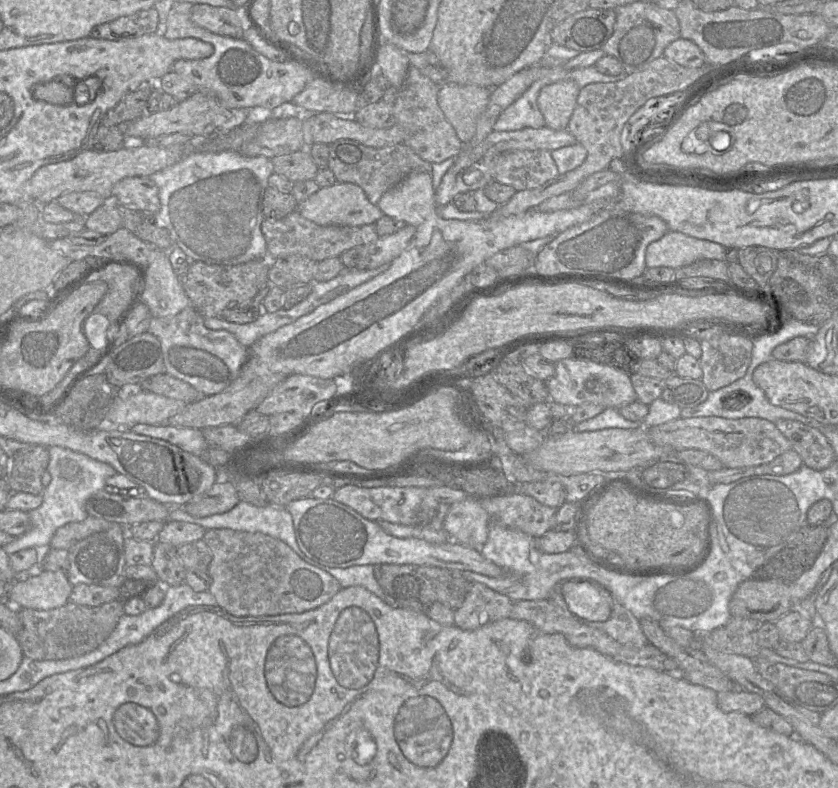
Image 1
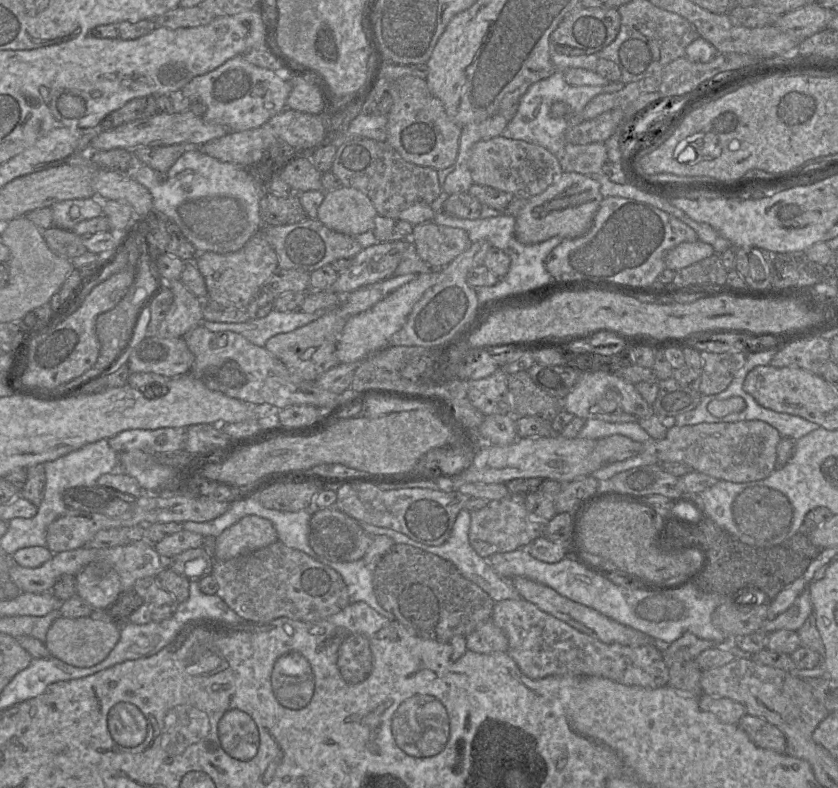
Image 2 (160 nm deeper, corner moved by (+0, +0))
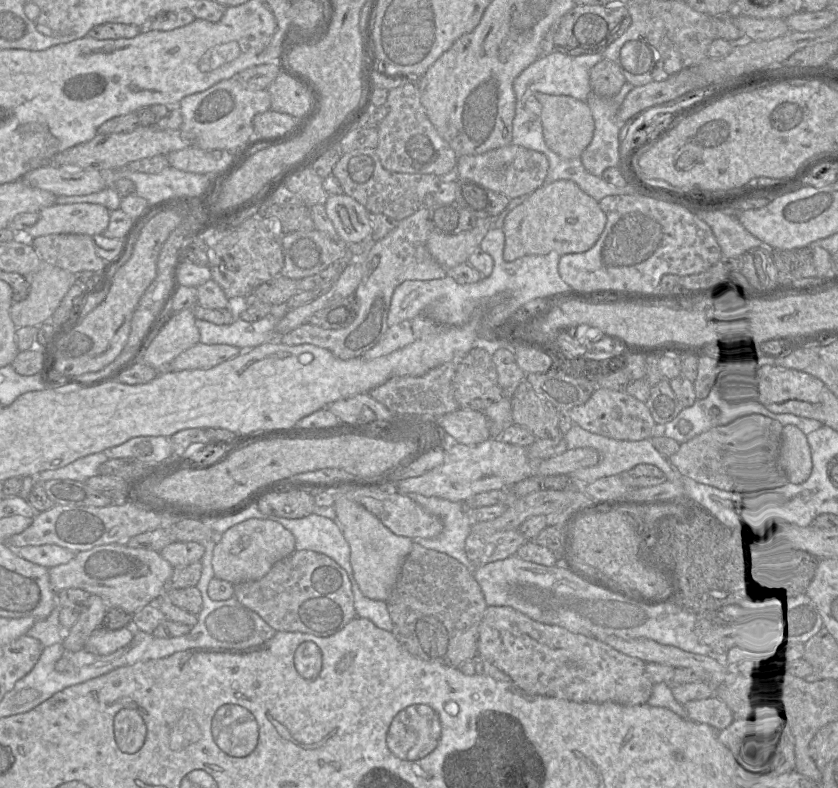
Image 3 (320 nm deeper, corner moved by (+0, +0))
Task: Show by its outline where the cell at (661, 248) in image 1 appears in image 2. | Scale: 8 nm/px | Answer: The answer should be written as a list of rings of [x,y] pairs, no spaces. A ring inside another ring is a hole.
[[[701,240],[683,242],[666,252],[665,267],[673,271],[678,271],[714,254],[714,248]]]

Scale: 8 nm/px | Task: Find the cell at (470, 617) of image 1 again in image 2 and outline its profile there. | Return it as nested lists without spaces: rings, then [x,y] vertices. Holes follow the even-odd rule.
[[[491,619],[484,621],[466,636],[465,640],[467,650],[480,654],[507,652],[508,650],[508,639],[505,633]]]

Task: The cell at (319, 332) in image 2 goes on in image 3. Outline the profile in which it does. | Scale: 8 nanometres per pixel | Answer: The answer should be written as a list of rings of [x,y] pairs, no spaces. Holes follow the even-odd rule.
[[[428,193],[414,214],[398,221],[397,226],[384,238],[375,241],[361,258],[362,279],[354,293],[358,302],[358,313],[348,327],[324,329],[305,323],[283,336],[278,336],[277,340],[289,346],[312,344],[329,350],[342,360],[361,357],[373,348],[389,328],[388,312],[393,292],[398,285],[407,280],[432,280],[446,276],[446,269],[434,260],[427,249],[428,214],[434,203],[434,193]]]

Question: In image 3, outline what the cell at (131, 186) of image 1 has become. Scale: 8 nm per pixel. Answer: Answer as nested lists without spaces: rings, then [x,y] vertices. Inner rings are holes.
[[[48,164],[29,171],[20,180],[58,196],[88,195],[107,187],[107,175],[74,165]]]

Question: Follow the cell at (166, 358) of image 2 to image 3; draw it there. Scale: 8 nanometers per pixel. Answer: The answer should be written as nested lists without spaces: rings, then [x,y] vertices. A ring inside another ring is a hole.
[[[199,342],[174,358],[166,369],[171,371],[210,369],[238,356],[242,352],[243,350],[240,348],[230,345],[206,345]]]

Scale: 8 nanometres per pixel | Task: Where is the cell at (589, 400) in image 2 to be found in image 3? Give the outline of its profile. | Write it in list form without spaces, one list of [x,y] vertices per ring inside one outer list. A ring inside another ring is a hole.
[[[596,387],[591,397],[582,405],[569,410],[572,421],[583,429],[616,440],[638,441],[656,436],[657,423],[646,403],[626,391]]]

